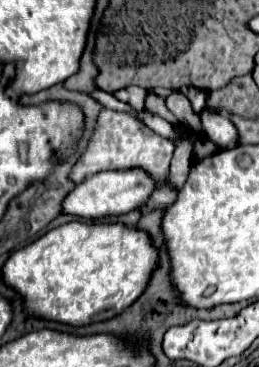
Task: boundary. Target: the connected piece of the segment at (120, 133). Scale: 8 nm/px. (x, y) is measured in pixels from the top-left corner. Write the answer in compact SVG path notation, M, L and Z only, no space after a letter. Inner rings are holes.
M103 110L99 114L97 128L89 142L89 148L83 152L83 156L75 164L71 178L73 182L81 182L85 176L97 174L103 170L121 170L121 168L141 166L149 174L161 180L161 178L167 178L173 150L175 150L175 140L161 138L137 118L123 114L123 112L115 112L115 110Z

